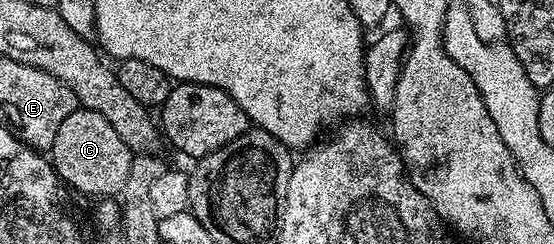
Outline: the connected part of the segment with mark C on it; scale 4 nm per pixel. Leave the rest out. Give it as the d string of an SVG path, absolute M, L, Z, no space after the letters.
M79 107L65 118L49 151L60 181L66 187L69 185L81 194L96 198L113 198L122 193L134 155L109 120L87 107Z

